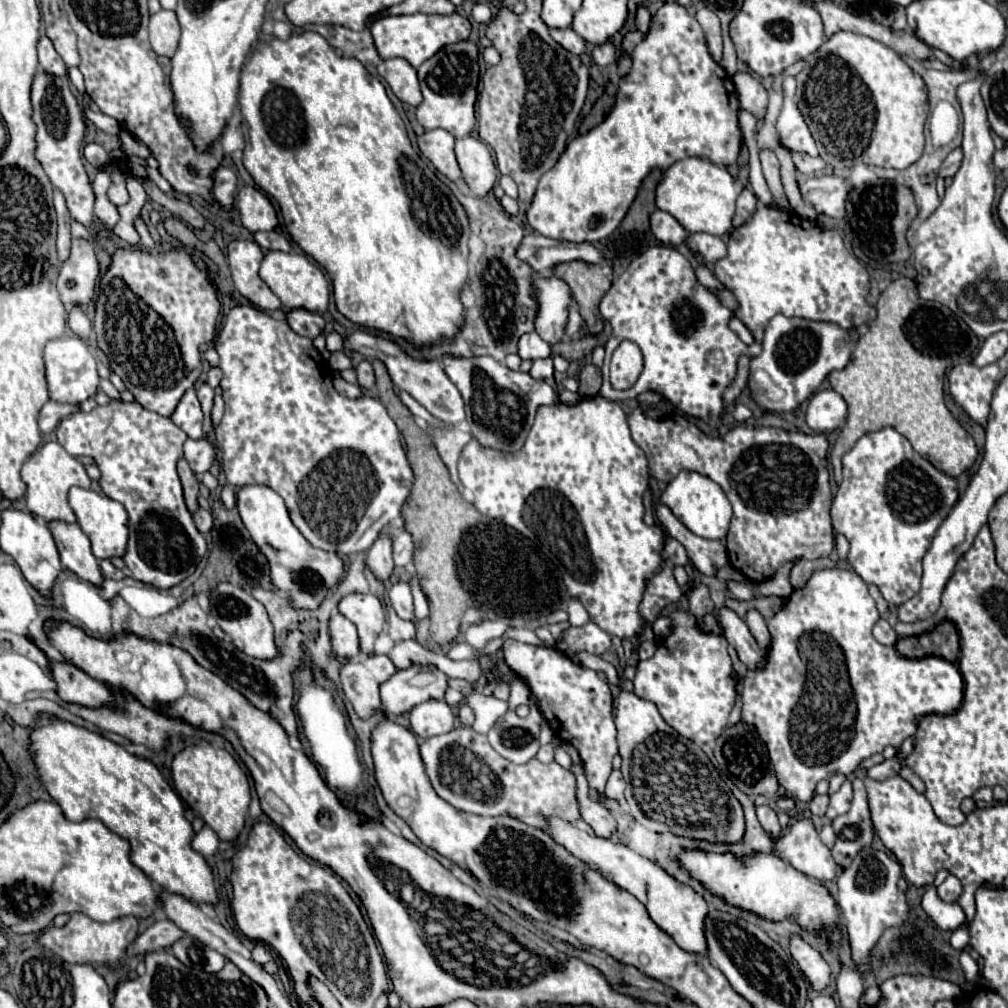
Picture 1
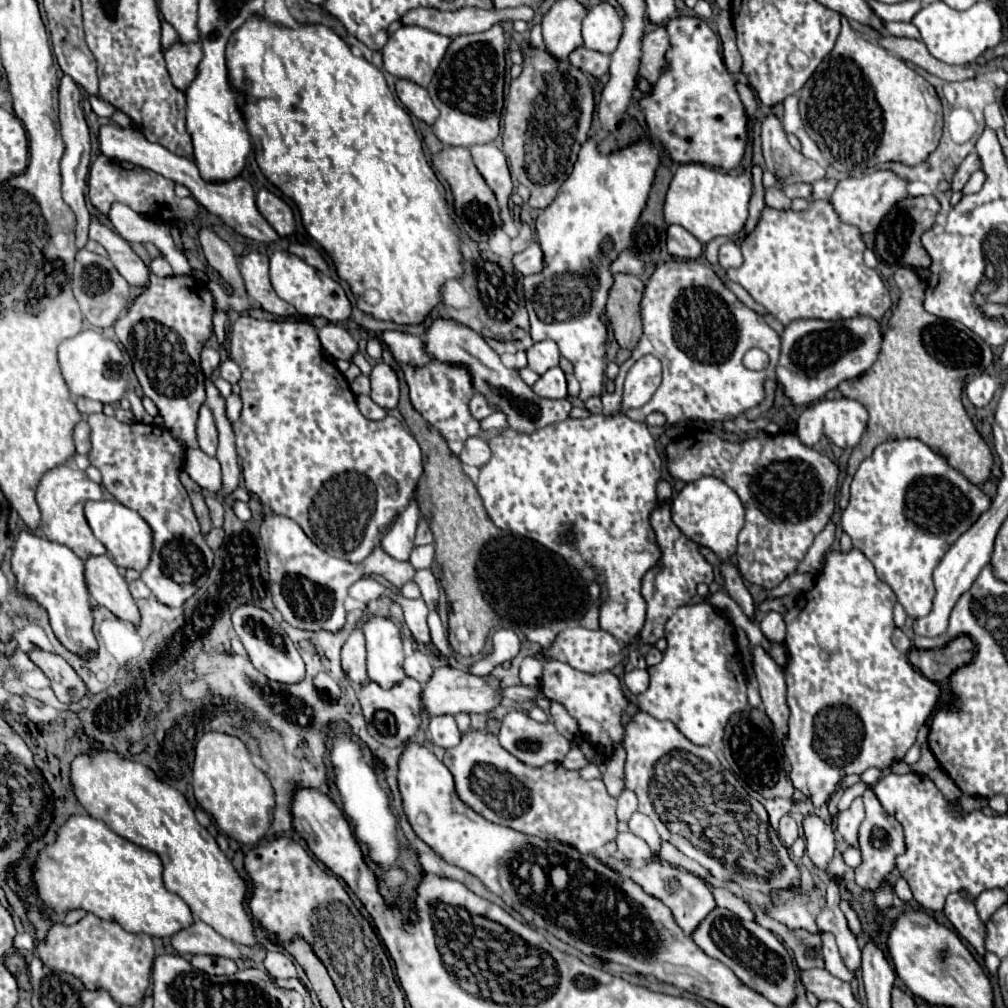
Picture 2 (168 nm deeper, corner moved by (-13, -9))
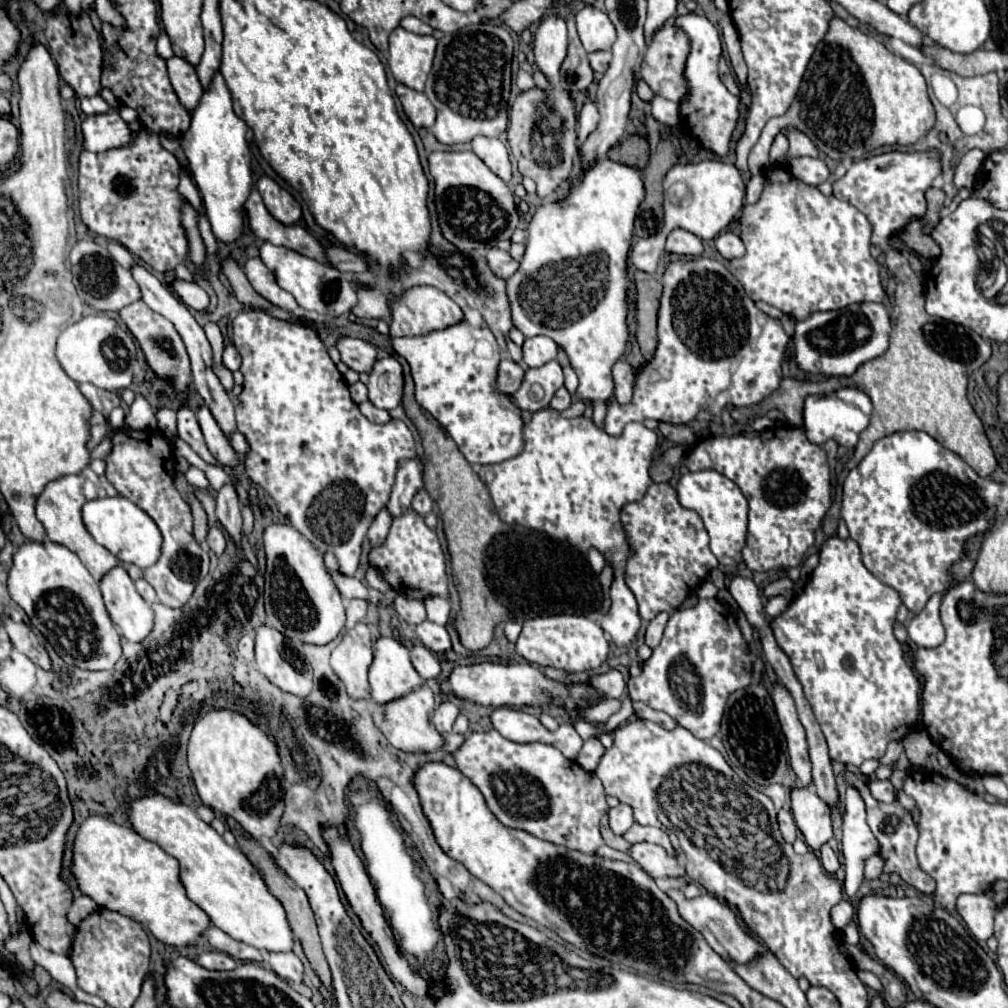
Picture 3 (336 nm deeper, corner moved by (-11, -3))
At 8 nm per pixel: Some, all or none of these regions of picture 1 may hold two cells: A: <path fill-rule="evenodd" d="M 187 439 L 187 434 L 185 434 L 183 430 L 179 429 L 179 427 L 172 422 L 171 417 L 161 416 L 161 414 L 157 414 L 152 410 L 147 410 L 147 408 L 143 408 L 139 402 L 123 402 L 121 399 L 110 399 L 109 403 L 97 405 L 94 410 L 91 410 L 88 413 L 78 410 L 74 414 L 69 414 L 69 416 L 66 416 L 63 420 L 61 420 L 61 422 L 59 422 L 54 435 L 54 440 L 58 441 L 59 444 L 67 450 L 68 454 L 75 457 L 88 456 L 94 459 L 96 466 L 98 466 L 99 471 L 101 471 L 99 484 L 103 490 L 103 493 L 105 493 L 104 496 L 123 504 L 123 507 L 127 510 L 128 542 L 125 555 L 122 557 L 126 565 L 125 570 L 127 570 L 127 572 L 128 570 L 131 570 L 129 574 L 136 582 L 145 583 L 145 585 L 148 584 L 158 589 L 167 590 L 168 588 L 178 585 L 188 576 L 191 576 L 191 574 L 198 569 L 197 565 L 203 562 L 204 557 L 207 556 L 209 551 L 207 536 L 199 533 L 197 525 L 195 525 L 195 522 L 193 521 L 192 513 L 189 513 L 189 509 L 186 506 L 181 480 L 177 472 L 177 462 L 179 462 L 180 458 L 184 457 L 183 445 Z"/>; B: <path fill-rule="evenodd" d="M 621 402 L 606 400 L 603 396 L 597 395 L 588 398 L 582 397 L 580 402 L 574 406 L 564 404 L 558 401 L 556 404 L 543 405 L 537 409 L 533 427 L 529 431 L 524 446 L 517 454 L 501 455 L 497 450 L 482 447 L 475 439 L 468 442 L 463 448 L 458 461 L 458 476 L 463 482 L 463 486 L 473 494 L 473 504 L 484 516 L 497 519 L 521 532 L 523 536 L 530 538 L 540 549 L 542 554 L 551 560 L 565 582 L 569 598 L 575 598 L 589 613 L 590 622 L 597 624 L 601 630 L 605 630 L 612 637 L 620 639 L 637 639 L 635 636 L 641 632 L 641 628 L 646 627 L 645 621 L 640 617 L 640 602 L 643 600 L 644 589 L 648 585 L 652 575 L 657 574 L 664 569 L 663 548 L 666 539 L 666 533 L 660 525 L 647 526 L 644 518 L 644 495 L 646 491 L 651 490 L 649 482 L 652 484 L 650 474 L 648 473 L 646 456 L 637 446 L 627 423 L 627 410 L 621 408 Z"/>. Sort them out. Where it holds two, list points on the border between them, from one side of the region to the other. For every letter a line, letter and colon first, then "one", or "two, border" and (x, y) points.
A: one
B: one

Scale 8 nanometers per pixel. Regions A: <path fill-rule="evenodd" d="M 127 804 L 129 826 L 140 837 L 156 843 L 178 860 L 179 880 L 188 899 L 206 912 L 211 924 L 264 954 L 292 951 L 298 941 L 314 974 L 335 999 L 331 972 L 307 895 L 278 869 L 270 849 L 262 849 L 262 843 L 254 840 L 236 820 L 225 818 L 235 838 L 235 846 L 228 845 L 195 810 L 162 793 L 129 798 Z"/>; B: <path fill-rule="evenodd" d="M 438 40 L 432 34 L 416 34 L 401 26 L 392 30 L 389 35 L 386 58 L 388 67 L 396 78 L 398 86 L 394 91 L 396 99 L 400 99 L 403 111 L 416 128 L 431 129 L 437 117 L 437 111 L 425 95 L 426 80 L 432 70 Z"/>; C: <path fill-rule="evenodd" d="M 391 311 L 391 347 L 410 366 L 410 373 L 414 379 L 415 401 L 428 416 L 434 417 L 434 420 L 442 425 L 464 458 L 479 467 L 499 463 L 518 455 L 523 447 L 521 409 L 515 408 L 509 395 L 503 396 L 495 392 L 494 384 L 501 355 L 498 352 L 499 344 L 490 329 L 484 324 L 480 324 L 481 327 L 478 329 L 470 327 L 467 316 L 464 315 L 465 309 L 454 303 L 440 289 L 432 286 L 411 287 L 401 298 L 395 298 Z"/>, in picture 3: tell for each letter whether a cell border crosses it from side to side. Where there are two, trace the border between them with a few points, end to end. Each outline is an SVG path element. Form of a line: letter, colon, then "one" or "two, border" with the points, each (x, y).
A: two, border (235, 846), (257, 870), (267, 890), (283, 908), (289, 928), (296, 940)
B: two, border (398, 83), (402, 82), (415, 90), (422, 91)
C: two, border (465, 319), (424, 335), (395, 336), (392, 338)

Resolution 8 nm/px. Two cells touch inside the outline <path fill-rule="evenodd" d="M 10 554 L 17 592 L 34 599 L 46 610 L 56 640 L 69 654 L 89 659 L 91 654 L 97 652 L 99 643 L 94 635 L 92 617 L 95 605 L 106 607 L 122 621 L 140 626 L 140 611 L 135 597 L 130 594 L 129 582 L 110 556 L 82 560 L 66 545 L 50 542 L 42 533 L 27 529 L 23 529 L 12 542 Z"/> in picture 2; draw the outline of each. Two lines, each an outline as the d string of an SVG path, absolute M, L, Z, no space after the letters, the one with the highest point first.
M23 529L22 532L12 542L11 563L12 573L16 576L16 589L19 595L25 595L34 599L42 609L46 610L52 631L56 640L66 648L69 654L80 659L89 659L91 654L97 652L99 643L94 635L94 618L92 609L95 607L85 578L85 560L80 559L72 549L60 543L50 542L42 536L42 533L31 532Z
M108 555L85 560L85 578L89 593L96 605L106 607L122 621L140 626L140 611L130 594L129 582Z

